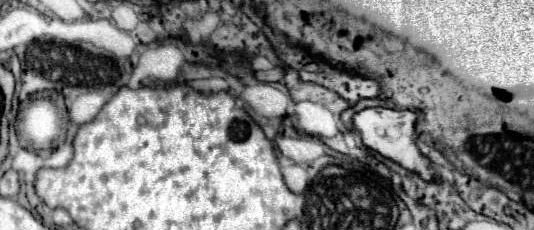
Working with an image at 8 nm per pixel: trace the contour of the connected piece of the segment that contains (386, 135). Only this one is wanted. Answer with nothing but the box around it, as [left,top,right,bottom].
[354,107,440,181]

